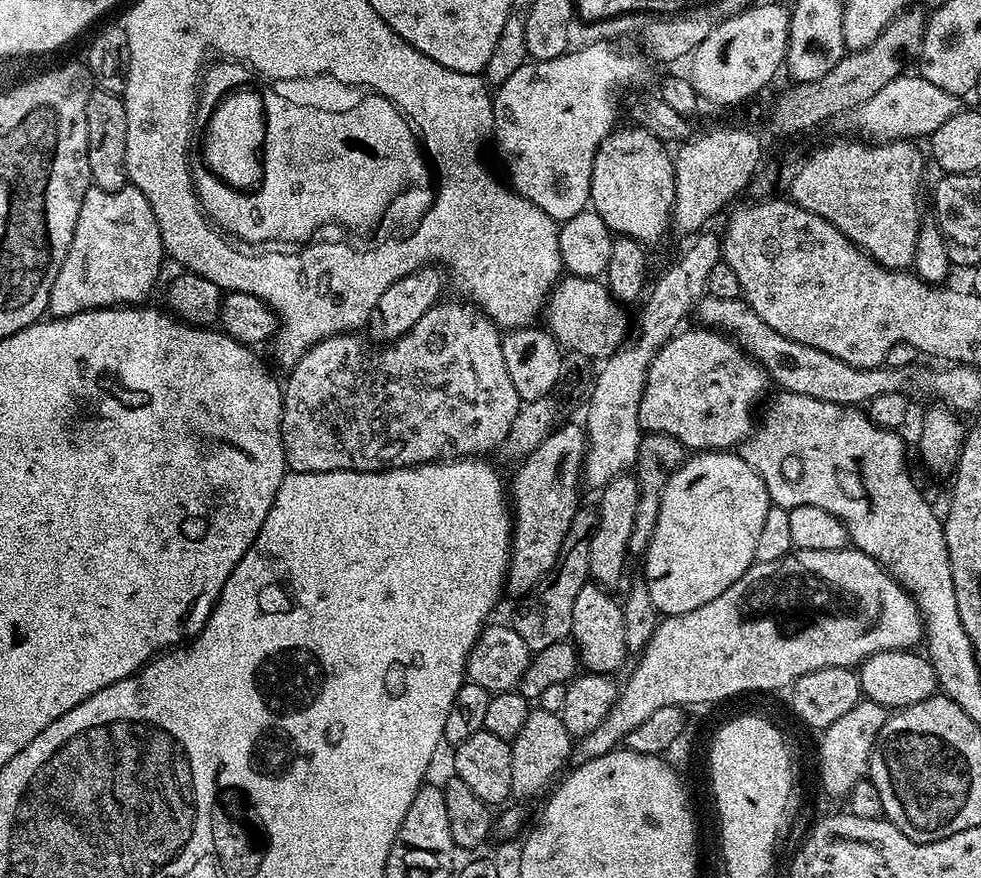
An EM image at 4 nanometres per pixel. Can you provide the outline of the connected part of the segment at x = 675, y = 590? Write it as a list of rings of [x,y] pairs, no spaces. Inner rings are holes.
[[[709,450],[689,455],[680,467],[669,476],[666,486],[660,491],[658,522],[645,550],[642,575],[654,598],[654,606],[664,616],[690,614],[706,602],[714,602],[754,563],[754,546],[758,546],[758,533],[766,522],[770,507],[768,491],[752,465],[743,456],[732,450]]]

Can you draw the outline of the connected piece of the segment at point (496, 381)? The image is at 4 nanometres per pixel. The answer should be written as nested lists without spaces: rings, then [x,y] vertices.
[[[460,298],[445,299],[432,305],[418,322],[406,334],[397,340],[385,343],[377,352],[368,352],[369,341],[363,340],[360,334],[341,332],[338,336],[328,336],[306,350],[297,364],[291,365],[288,381],[282,384],[284,405],[282,406],[282,446],[284,447],[284,463],[294,472],[385,472],[391,468],[413,468],[419,464],[434,464],[437,460],[459,460],[476,458],[488,454],[491,448],[499,449],[510,433],[510,426],[517,417],[521,400],[518,390],[514,390],[514,382],[510,382],[510,373],[506,371],[506,361],[502,359],[500,345],[501,329],[487,316],[481,308]]]

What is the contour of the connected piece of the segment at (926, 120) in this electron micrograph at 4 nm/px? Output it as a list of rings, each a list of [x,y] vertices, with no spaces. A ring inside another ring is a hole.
[[[901,74],[895,76],[878,94],[872,98],[866,98],[858,107],[853,108],[850,113],[852,124],[857,128],[861,137],[872,142],[883,142],[886,140],[905,140],[917,138],[916,136],[931,137],[942,122],[954,118],[962,110],[961,97],[950,94],[940,87],[934,86],[934,82],[926,82],[926,78],[919,74],[907,76]]]

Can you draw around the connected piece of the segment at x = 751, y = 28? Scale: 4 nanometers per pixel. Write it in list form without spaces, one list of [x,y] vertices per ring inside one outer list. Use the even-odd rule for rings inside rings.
[[[760,4],[757,8],[748,8],[745,12],[740,12],[737,16],[721,19],[718,26],[714,26],[714,30],[710,30],[710,34],[706,34],[706,38],[702,38],[702,42],[697,46],[691,54],[690,63],[692,63],[692,72],[690,71],[690,79],[694,90],[700,96],[701,101],[712,104],[740,104],[743,100],[748,100],[751,96],[756,96],[772,79],[776,76],[776,71],[785,67],[788,58],[788,31],[790,30],[791,15],[787,7],[783,8],[780,4]]]

